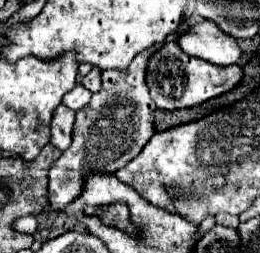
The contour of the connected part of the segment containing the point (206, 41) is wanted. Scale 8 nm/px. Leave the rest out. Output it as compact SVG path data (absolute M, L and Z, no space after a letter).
M203 20L191 26L187 32L179 34L177 44L185 54L207 60L217 66L237 64L241 56L241 48L237 46L237 40L225 34L215 22L209 20Z

